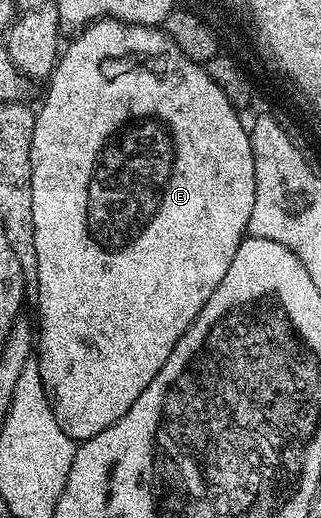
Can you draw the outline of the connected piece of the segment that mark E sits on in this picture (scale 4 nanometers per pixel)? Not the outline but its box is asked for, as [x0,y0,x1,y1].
[31,18,255,444]

